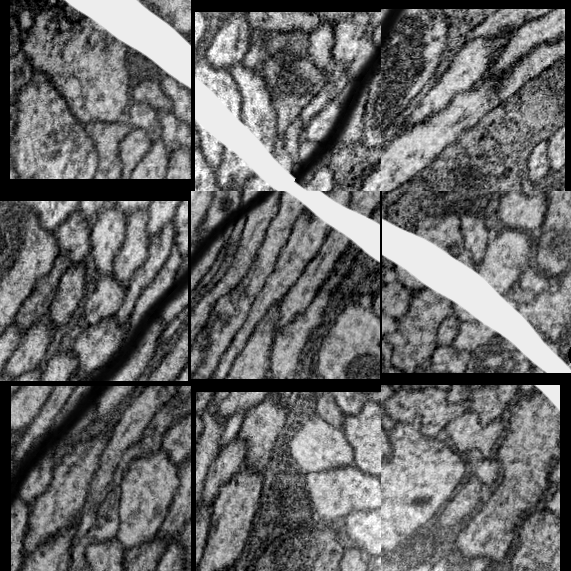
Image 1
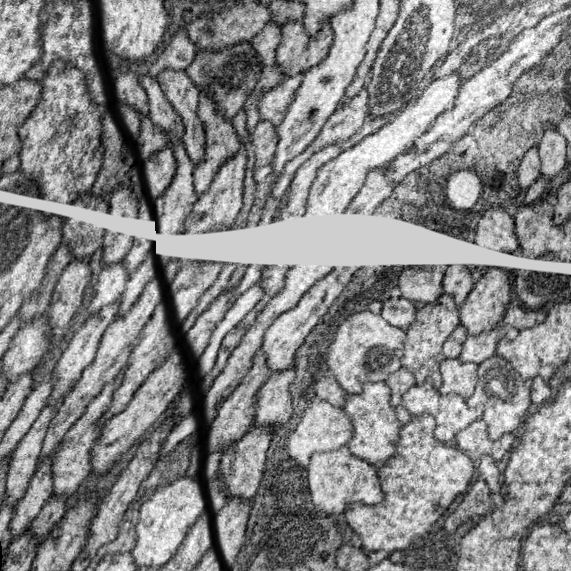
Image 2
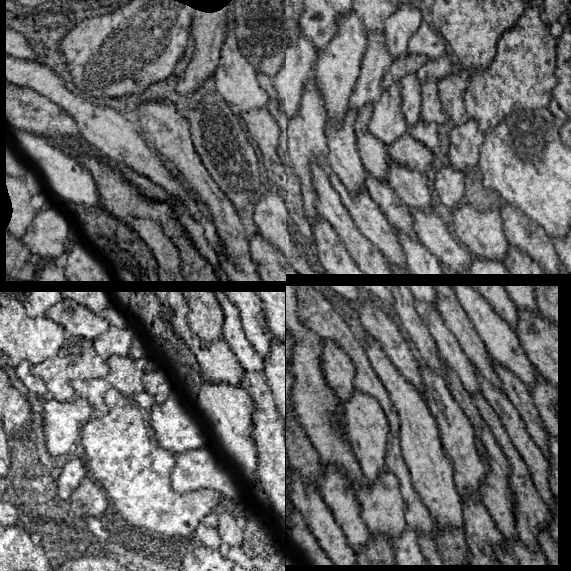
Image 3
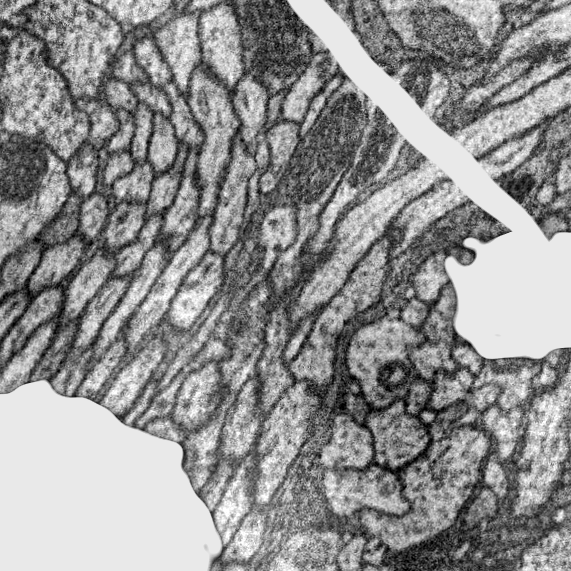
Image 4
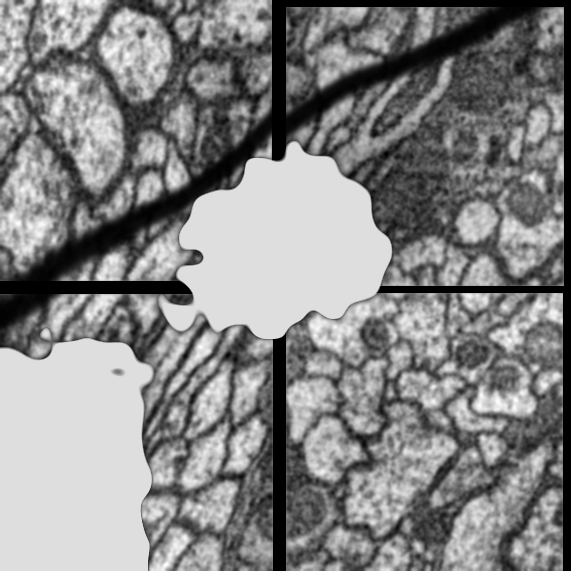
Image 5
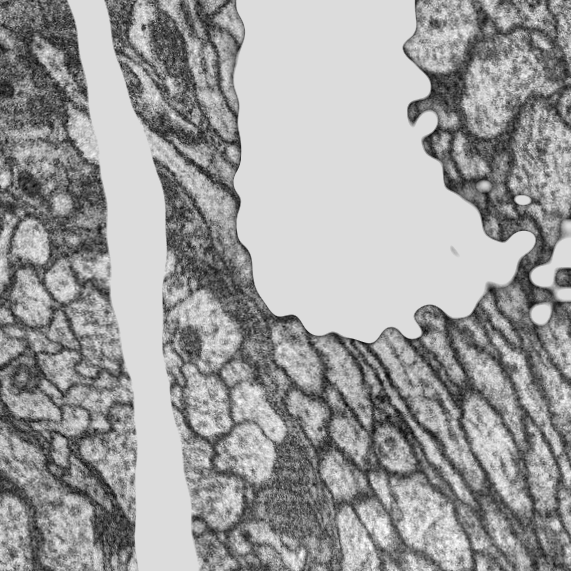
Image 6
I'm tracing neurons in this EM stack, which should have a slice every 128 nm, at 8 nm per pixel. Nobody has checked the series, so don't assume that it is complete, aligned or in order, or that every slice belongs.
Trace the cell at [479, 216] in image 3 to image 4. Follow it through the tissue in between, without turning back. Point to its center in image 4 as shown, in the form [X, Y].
[57, 262]

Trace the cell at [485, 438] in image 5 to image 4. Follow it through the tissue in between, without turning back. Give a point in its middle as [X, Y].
[495, 478]

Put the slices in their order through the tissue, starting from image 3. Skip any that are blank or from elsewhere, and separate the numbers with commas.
3, 4, 1, 2, 6, 5

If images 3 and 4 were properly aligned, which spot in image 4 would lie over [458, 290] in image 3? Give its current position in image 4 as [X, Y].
[77, 297]

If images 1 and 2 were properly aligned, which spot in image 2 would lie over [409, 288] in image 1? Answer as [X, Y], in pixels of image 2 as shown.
[417, 304]

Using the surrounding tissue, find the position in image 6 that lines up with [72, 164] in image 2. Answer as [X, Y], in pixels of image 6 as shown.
[529, 171]

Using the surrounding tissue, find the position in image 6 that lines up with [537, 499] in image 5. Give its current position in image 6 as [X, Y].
[18, 498]

